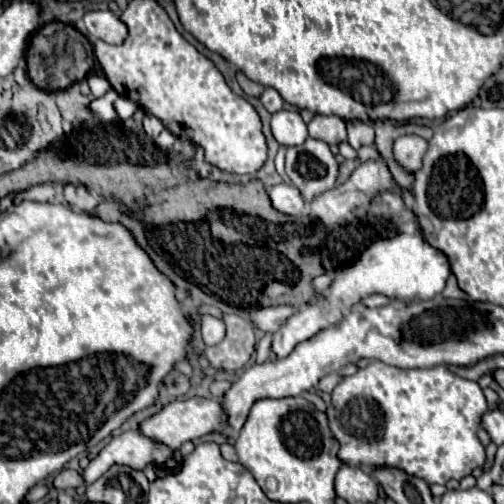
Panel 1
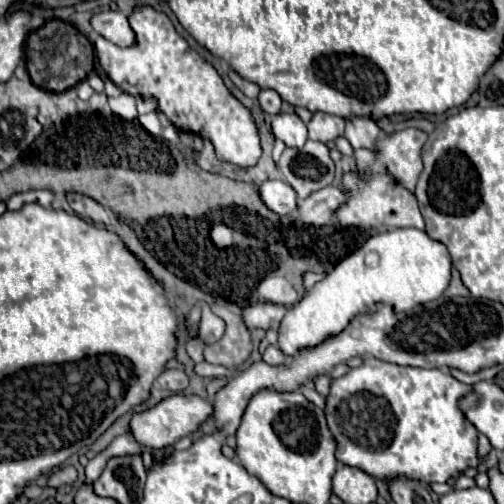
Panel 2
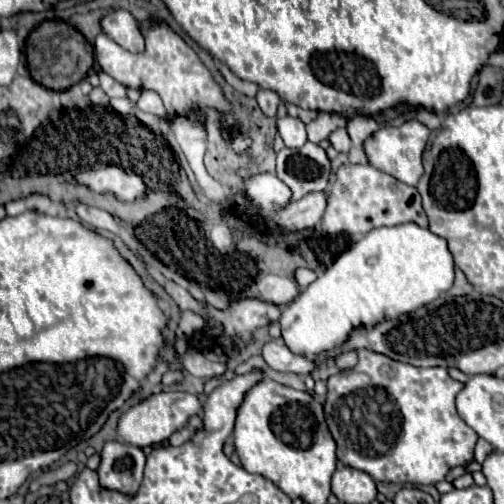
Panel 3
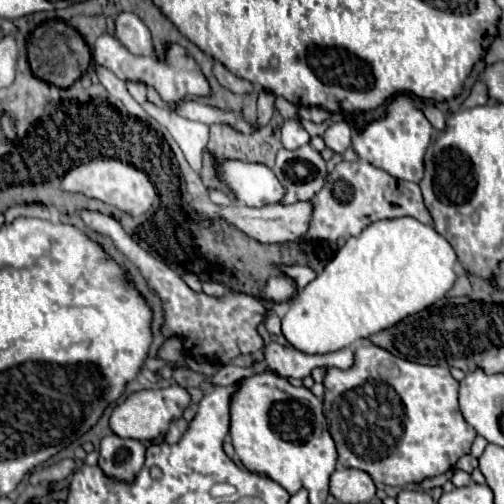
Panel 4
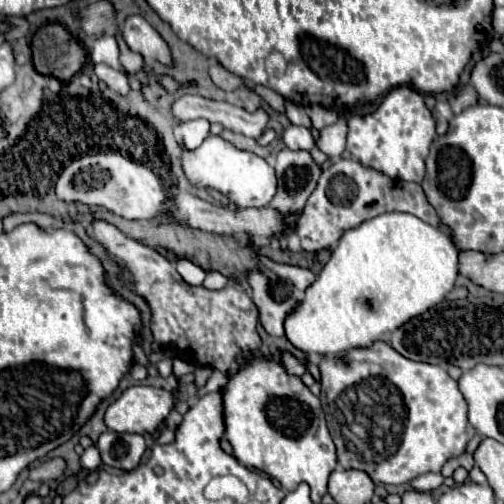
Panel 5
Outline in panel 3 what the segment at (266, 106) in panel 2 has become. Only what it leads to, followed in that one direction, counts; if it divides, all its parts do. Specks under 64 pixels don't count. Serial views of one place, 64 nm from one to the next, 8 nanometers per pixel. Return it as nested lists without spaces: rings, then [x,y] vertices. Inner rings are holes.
[[[258,90],[256,100],[258,100],[258,106],[260,106],[264,116],[268,116],[268,118],[276,116],[276,110],[278,110],[278,104],[280,104],[280,98],[278,98],[276,92],[272,92],[272,90]]]

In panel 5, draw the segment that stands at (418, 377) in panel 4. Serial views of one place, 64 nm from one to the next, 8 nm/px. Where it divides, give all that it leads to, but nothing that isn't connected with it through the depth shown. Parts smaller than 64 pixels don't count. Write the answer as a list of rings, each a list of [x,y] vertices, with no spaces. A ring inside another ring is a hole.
[[[376,342],[370,348],[354,348],[354,350],[348,350],[348,352],[340,354],[340,356],[322,356],[320,358],[320,386],[322,386],[320,400],[322,400],[322,408],[326,412],[328,430],[332,434],[334,444],[336,444],[336,450],[338,450],[338,464],[346,470],[356,468],[356,470],[366,472],[376,484],[404,484],[404,482],[410,482],[412,478],[422,476],[426,472],[440,472],[448,458],[456,458],[456,456],[464,454],[468,440],[476,434],[472,424],[468,424],[468,406],[464,404],[464,396],[458,388],[458,382],[452,380],[448,376],[448,372],[440,366],[414,362],[414,360],[408,360],[408,358],[400,356],[388,342]]]

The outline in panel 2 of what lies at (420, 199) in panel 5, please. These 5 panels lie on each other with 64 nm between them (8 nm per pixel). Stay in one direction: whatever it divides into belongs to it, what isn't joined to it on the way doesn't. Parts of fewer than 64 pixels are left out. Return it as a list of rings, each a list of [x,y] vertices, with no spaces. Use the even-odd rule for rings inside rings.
[[[358,170],[344,172],[340,190],[348,194],[348,200],[334,212],[336,226],[356,226],[362,230],[406,228],[406,226],[420,230],[424,228],[424,218],[418,210],[416,196],[386,172],[358,172]]]

